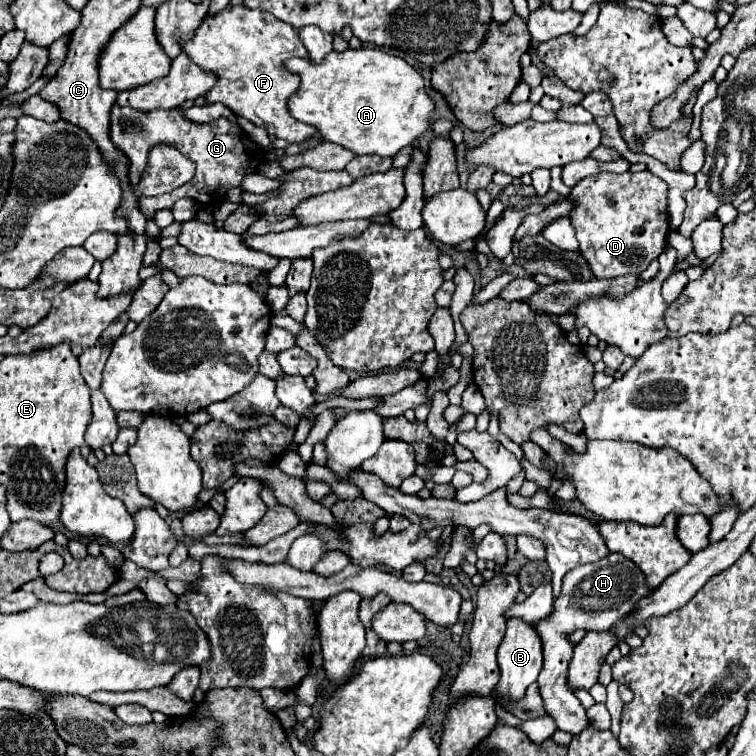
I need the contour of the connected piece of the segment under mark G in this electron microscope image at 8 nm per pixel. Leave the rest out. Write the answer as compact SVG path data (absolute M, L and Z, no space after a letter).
M113 105L111 121L109 121L109 137L113 145L123 151L129 157L129 179L137 183L141 177L145 165L147 165L147 153L157 143L173 143L183 155L193 159L197 163L197 171L189 183L175 189L171 195L159 195L159 197L143 197L139 201L139 209L143 215L151 217L159 209L171 209L173 203L181 197L195 199L201 205L215 207L223 201L225 191L231 187L239 187L241 179L247 173L255 173L259 165L263 163L263 149L251 141L251 137L237 125L229 123L227 119L215 119L209 123L191 123L187 121L177 109L171 111L133 111L131 107L117 107Z

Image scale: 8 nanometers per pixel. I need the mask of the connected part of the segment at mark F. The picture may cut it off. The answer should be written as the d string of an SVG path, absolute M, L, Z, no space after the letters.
M243 5L227 7L215 17L205 17L193 41L183 43L183 51L199 67L213 71L219 77L213 91L205 95L207 103L219 101L239 117L245 117L287 143L309 143L317 135L315 127L293 119L287 109L287 101L297 93L301 81L299 75L291 73L283 63L291 57L309 59L309 51L301 43L297 29L289 27L289 23L281 23L265 11L247 9Z

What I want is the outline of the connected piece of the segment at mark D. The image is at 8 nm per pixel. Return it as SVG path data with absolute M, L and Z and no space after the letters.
M649 169L641 173L601 173L577 183L569 195L573 201L571 225L577 233L581 255L597 279L641 273L665 249L669 231L667 183Z

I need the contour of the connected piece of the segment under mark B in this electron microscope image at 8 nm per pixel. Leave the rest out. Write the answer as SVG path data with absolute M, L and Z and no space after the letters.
M511 617L507 621L507 633L505 633L505 639L501 641L499 651L497 651L497 663L499 663L499 669L501 669L501 677L499 677L499 683L495 685L491 697L495 699L497 707L507 711L509 703L523 699L527 687L531 683L535 683L535 679L537 679L539 671L541 671L541 665L543 665L541 639L537 637L535 629L527 621L515 619L515 617Z

